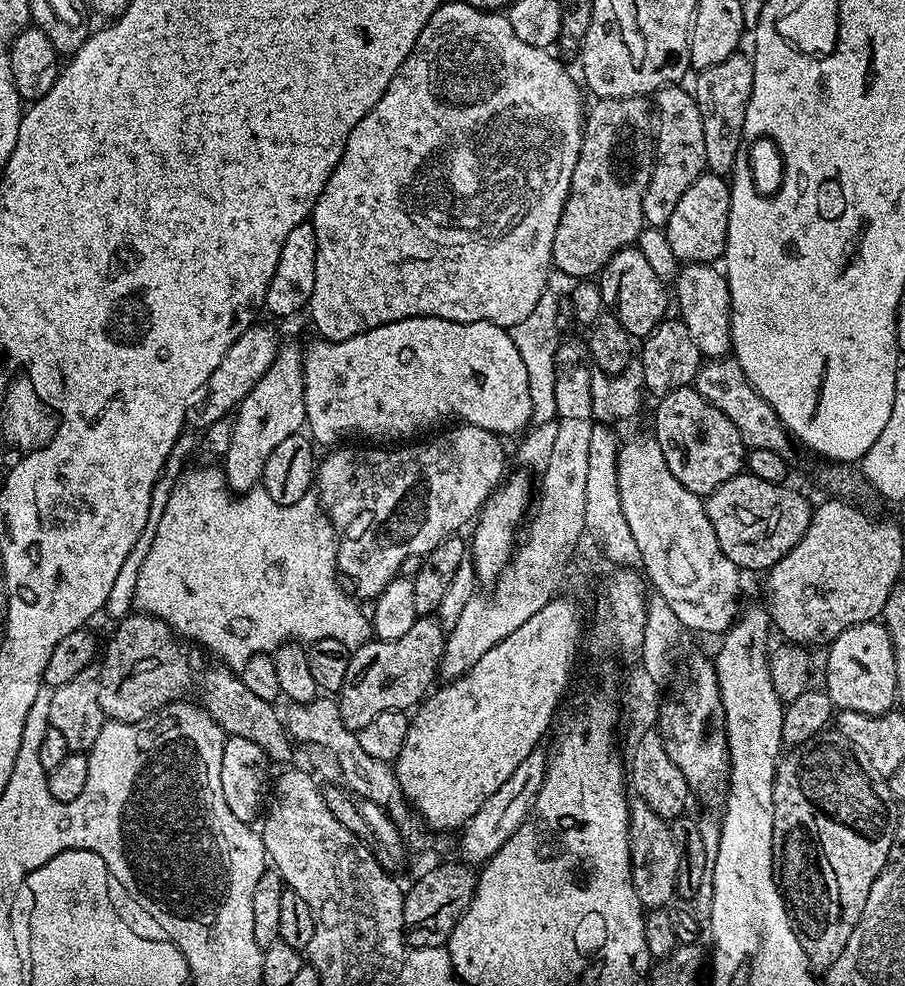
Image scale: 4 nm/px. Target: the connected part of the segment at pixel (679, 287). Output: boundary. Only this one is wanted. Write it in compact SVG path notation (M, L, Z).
M684 264L674 280L674 304L680 307L679 319L684 321L694 346L698 346L701 357L724 358L732 351L732 307L728 280L723 271L712 264Z

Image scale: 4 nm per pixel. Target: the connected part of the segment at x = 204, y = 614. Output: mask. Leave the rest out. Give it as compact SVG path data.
M189 467L181 472L176 483L167 489L168 501L165 502L164 509L160 512L160 521L157 524L155 521L154 531L151 533L151 536L153 535L152 545L149 546L148 553L145 554L144 561L141 562L140 569L136 572L135 607L139 611L156 616L162 622L166 622L172 627L173 632L185 641L191 642L193 645L201 644L206 651L221 656L224 659L221 661L233 670L239 670L250 658L254 658L256 652L272 654L277 648L289 642L311 642L322 638L334 638L334 642L342 642L342 646L346 646L349 650L355 650L373 639L372 621L366 615L365 609L363 612L359 608L361 605L351 595L348 597L344 593L343 586L340 585L341 577L338 575L336 567L338 533L333 528L331 520L327 518L312 520L312 512L304 502L282 506L278 502L274 502L274 498L270 498L270 494L266 494L266 490L262 486L235 496L219 467L200 467L204 468Z

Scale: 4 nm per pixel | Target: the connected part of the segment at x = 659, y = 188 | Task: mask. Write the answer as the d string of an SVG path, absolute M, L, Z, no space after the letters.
M684 86L662 88L655 93L654 108L658 113L658 123L654 128L655 164L649 185L646 186L645 197L642 198L642 210L645 225L663 229L670 222L670 214L674 214L674 206L678 206L682 194L686 194L686 190L694 186L699 176L705 175L708 163L706 162L706 138L702 135L702 114L696 105L695 95L689 89L687 92Z

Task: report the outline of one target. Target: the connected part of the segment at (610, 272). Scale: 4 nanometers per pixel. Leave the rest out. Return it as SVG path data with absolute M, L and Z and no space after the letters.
M636 246L622 248L614 253L613 258L598 276L598 285L603 300L603 307L611 310L622 322L622 326L633 338L648 336L669 315L670 292L665 281L654 274L653 267L646 255Z

